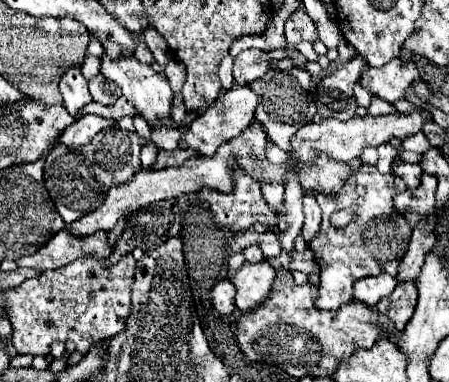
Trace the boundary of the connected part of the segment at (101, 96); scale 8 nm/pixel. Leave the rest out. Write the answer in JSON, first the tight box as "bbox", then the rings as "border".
{"bbox":[89,73,121,105],"border":[[[101,73],[89,81],[89,91],[91,91],[93,101],[101,105],[113,105],[121,97],[121,89],[113,85],[113,81],[105,81]]]}

